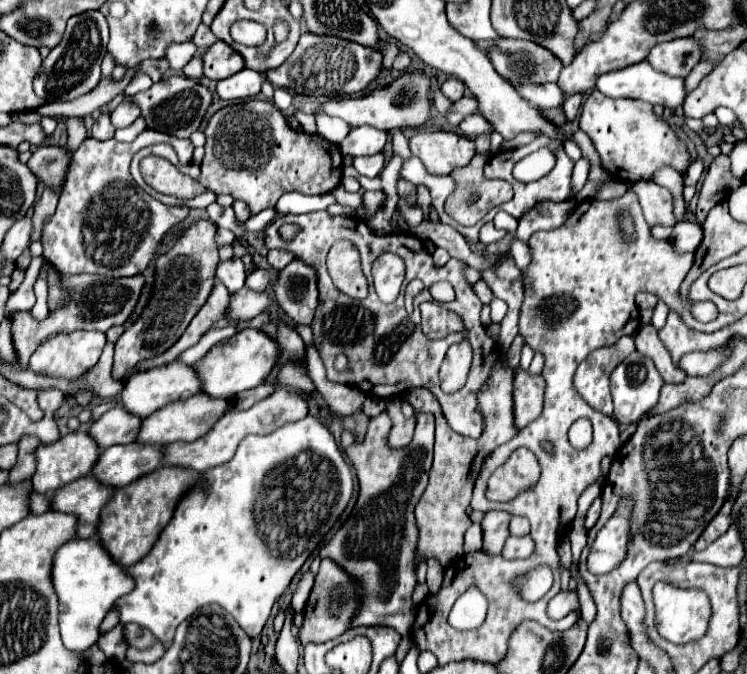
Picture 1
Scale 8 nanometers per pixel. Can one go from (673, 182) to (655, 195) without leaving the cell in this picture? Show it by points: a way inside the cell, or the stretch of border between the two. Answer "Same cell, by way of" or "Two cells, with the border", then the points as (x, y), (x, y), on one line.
Two cells, with the border (652, 181), (659, 184), (659, 186), (665, 187), (672, 194), (673, 214), (675, 215), (675, 218), (678, 221)

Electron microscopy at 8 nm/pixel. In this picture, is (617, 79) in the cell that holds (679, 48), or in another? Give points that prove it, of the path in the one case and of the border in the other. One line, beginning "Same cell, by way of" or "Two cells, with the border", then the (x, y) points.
Two cells, with the border (645, 60), (657, 72), (684, 79)

